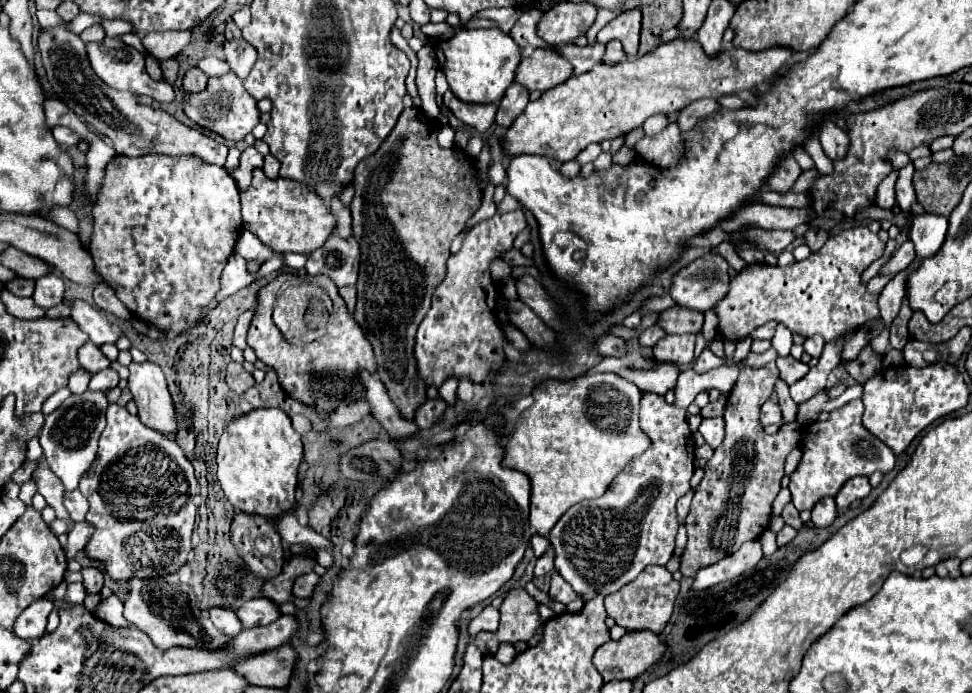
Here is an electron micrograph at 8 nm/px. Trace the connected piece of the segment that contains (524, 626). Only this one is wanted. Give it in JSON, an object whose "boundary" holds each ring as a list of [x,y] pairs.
{"boundary":[[[510,590],[500,606],[500,626],[494,636],[478,636],[474,644],[486,656],[494,656],[502,642],[528,642],[540,626],[536,600],[526,590]]]}

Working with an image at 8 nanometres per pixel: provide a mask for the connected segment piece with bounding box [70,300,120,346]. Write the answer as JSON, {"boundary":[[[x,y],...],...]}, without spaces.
{"boundary":[[[74,302],[72,306],[72,320],[80,326],[82,332],[86,332],[90,336],[90,340],[98,346],[102,344],[114,344],[120,338],[120,330],[116,326],[112,326],[106,318],[106,312],[86,304],[86,302]]]}

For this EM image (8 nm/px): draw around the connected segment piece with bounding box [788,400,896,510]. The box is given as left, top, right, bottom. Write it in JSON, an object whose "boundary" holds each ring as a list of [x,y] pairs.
{"boundary":[[[852,400],[846,406],[834,410],[828,422],[814,422],[804,428],[802,462],[798,470],[790,476],[790,486],[788,486],[792,492],[792,504],[796,506],[796,510],[812,510],[814,504],[826,496],[836,496],[838,510],[844,510],[854,500],[862,500],[870,494],[872,488],[868,484],[868,478],[864,476],[872,476],[874,472],[886,474],[894,468],[896,464],[894,452],[884,442],[876,440],[876,436],[872,436],[862,426],[862,420],[860,420],[862,412],[864,412],[862,400]]]}

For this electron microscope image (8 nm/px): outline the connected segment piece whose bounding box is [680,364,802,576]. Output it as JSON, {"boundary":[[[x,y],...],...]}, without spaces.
{"boundary":[[[740,364],[738,380],[730,390],[724,410],[726,436],[704,468],[704,478],[686,518],[688,544],[680,558],[680,572],[684,576],[696,576],[700,568],[732,556],[744,542],[756,540],[770,524],[772,502],[780,492],[780,480],[784,476],[784,460],[792,448],[798,446],[802,436],[802,432],[792,432],[792,436],[768,436],[760,424],[760,406],[774,392],[776,380],[776,364],[760,368]]]}

